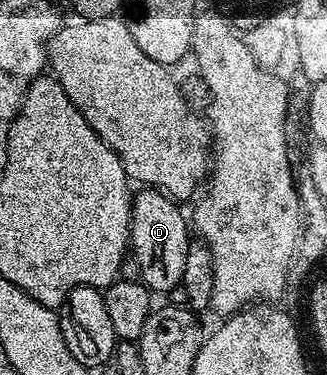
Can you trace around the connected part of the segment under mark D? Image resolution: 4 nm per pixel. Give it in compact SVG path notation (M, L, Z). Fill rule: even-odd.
M143 187L142 192L133 197L130 206L130 248L132 260L140 264L141 283L151 293L166 294L182 282L184 274L184 258L188 258L188 250L192 243L191 229L188 220L182 217L177 203L165 196L156 188ZM186 224L187 228L186 229Z

